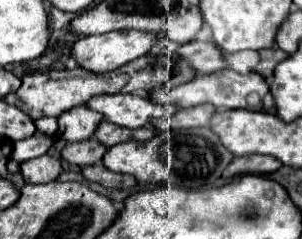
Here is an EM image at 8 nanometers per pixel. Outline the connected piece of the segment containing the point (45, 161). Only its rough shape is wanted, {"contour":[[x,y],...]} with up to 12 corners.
{"contour":[[41,155],[21,163],[25,183],[49,183],[61,161]]}

